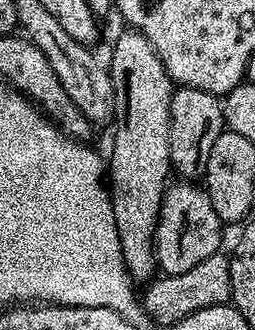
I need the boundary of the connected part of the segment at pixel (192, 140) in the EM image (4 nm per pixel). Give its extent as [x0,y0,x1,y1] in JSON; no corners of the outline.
[170,85,224,179]

